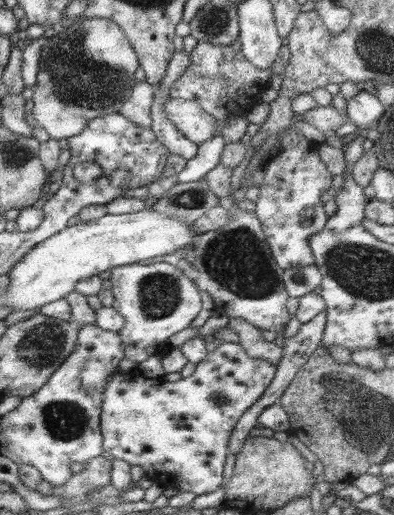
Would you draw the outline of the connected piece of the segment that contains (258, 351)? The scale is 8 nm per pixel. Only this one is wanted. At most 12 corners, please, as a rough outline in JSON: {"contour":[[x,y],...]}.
{"contour":[[229,318],[226,326],[238,335],[248,356],[277,366],[281,348],[264,340],[259,328]]}

